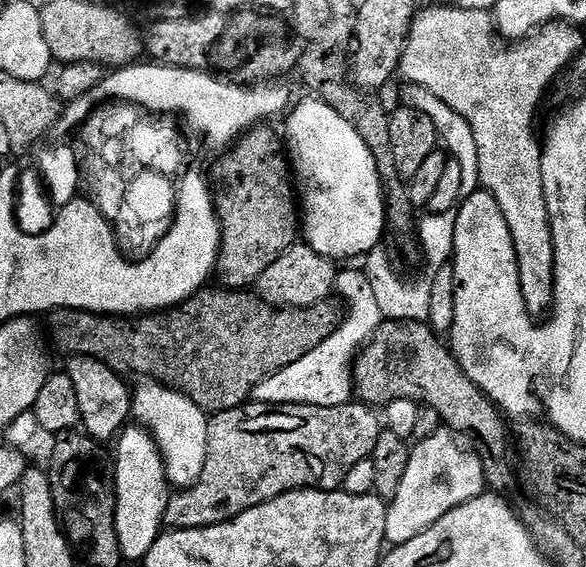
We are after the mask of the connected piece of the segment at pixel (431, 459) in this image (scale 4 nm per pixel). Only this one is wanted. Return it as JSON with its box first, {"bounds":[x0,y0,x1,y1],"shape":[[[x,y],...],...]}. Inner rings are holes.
{"bounds":[386,435,485,548],"shape":[[[436,435],[428,447],[420,447],[412,456],[407,456],[396,496],[387,504],[386,540],[393,548],[415,544],[435,528],[432,527],[435,523],[443,524],[453,513],[467,508],[485,494],[484,467],[480,464],[481,456],[477,455],[471,455],[452,439]]]}

